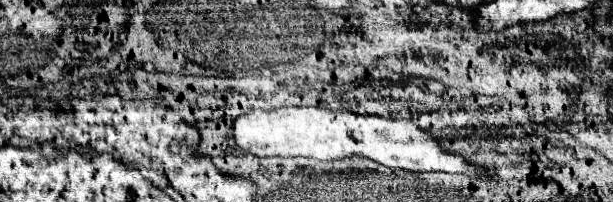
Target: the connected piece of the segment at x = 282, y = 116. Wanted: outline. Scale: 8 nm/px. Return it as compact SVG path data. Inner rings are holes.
M280 107L272 111L254 109L234 119L232 137L238 147L256 155L256 157L314 157L320 161L334 161L352 155L370 157L390 169L408 169L408 171L446 171L446 173L466 173L466 175L482 175L484 171L478 167L468 165L460 155L446 153L438 147L436 139L424 133L412 121L386 121L374 115L356 115L352 111L330 111L320 107Z

